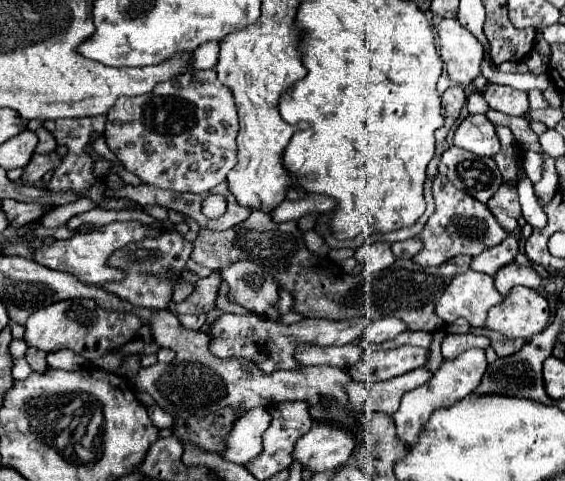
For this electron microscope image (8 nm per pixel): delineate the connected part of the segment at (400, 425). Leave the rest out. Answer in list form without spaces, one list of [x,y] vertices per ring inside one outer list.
[[[471,348],[471,350],[465,350],[461,356],[457,356],[455,360],[445,360],[443,366],[433,374],[433,380],[429,380],[429,384],[415,388],[401,398],[401,406],[393,414],[395,424],[397,424],[397,436],[409,446],[415,446],[431,414],[439,408],[449,408],[461,398],[465,398],[467,394],[471,394],[473,388],[477,388],[477,382],[481,382],[485,368],[487,368],[487,360],[485,360],[485,350],[481,348]]]

